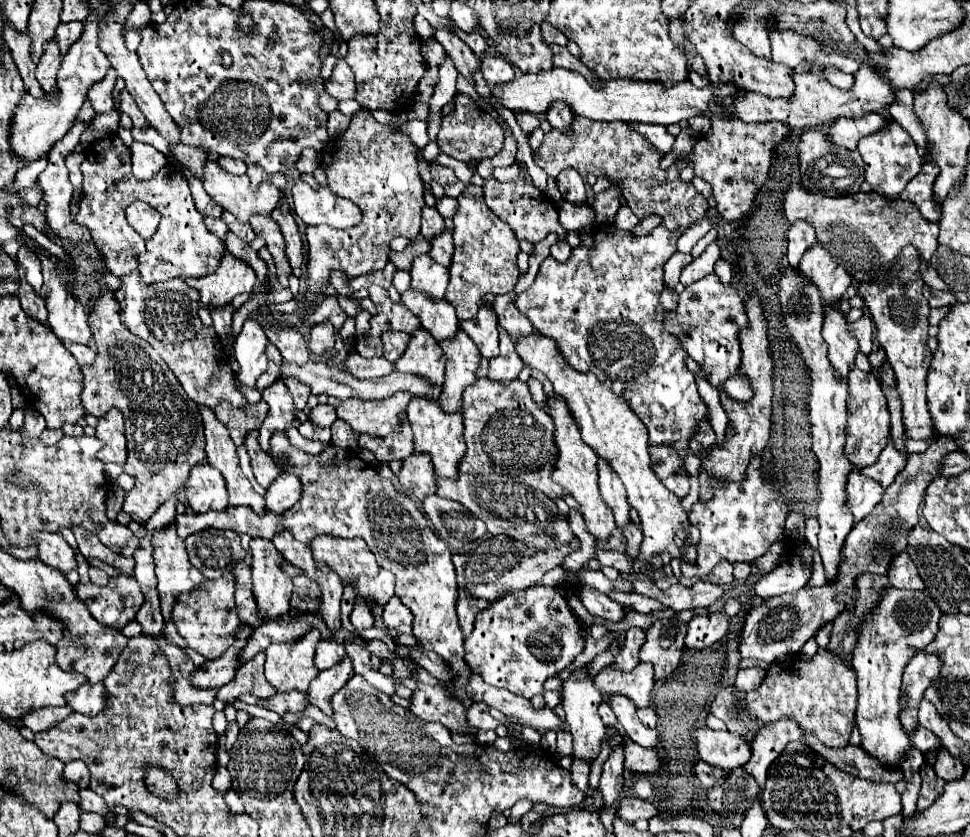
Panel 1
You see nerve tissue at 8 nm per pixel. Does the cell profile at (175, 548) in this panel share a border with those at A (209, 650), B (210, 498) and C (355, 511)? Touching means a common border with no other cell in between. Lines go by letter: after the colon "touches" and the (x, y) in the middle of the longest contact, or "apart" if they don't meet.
A: touches (182, 594)
B: apart
C: touches (177, 533)

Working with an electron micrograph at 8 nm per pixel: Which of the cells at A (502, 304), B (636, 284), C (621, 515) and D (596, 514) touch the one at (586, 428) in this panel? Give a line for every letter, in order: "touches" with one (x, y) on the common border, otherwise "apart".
A: touches (524, 336)
B: touches (600, 383)
C: touches (618, 479)
D: touches (577, 425)

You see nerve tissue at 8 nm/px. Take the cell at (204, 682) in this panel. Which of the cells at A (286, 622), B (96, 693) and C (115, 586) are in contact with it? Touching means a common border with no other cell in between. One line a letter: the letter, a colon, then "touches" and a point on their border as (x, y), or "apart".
A: touches (244, 646)
B: apart
C: apart

